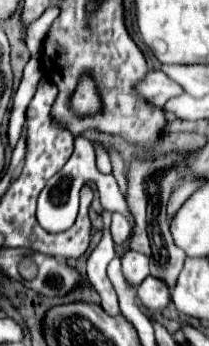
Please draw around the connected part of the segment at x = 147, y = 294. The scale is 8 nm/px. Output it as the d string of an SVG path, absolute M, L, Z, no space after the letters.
M151 275L137 287L137 299L141 303L143 309L147 309L149 313L155 313L157 309L165 309L167 301L169 301L169 289L165 287L165 283L161 279L153 279Z

